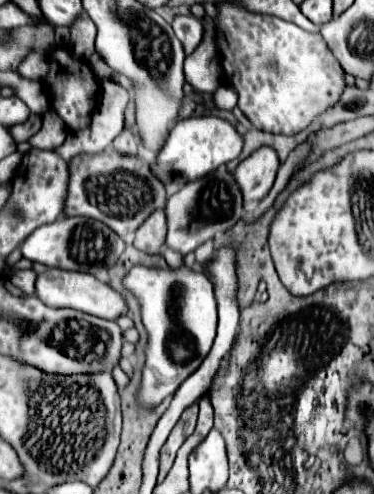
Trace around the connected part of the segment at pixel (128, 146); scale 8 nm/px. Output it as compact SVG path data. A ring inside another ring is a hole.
M123 127L123 131L115 137L113 147L115 147L117 151L121 151L121 153L127 153L127 155L137 155L137 149L139 149L137 139L135 139L135 135L131 133L129 127Z

